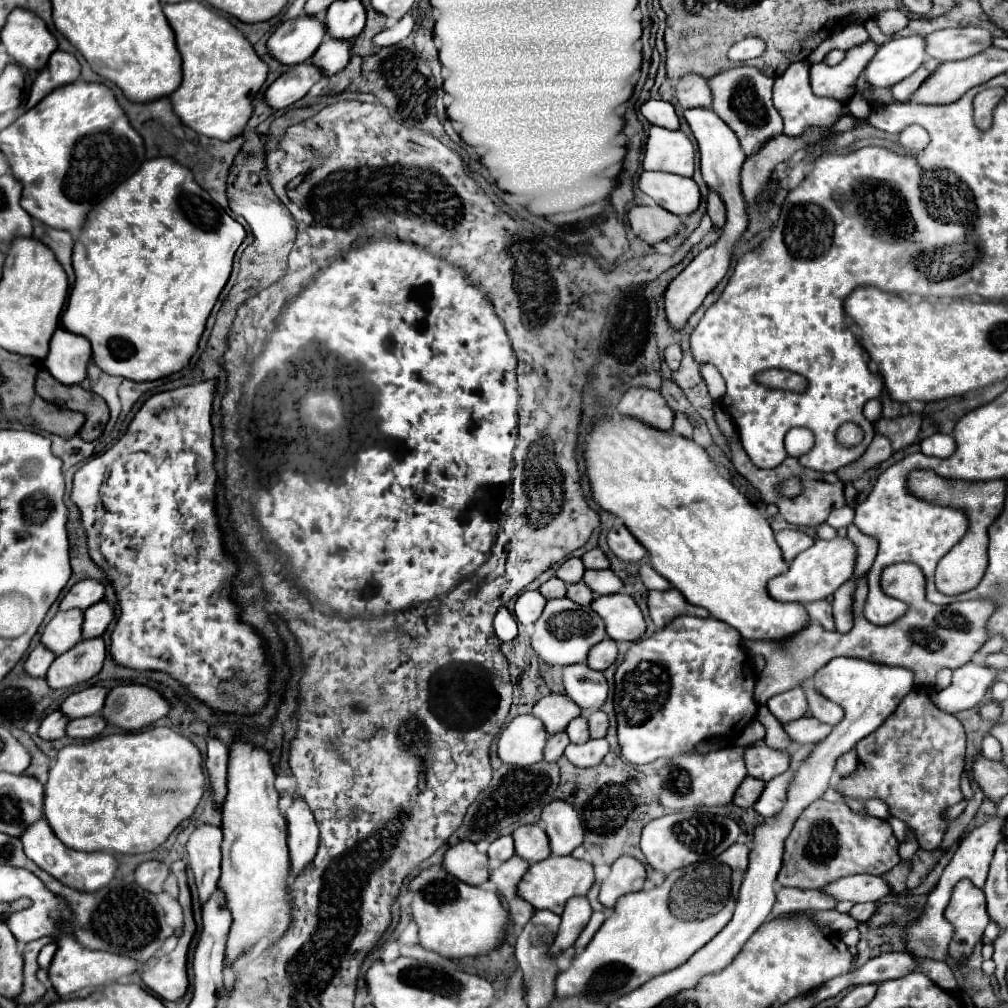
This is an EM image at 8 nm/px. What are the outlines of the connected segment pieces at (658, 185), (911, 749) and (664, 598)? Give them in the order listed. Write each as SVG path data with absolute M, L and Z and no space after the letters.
M645 171L639 179L641 191L657 201L659 207L675 215L691 215L699 209L701 193L693 179L685 179L671 173Z
M911 691L895 709L891 719L873 731L865 739L857 743L859 767L853 775L843 777L835 783L835 787L849 799L867 799L877 797L889 805L893 817L905 821L917 835L919 847L933 851L941 847L943 833L947 829L947 821L943 819L943 811L963 799L959 789L959 775L963 771L965 761L965 729L955 715L939 711L931 699L923 691Z
M677 589L669 591L649 591L649 615L657 629L663 629L679 615L695 615L695 617L709 617L709 611L703 607L695 607L685 601L685 597Z

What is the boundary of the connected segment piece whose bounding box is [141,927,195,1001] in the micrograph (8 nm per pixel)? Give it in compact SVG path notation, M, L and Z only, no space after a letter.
M189 927L183 931L179 937L179 943L175 951L169 955L163 955L151 969L143 971L143 983L155 991L161 999L167 1001L177 1001L185 995L189 987L189 977L187 977L187 951L191 945L195 931Z

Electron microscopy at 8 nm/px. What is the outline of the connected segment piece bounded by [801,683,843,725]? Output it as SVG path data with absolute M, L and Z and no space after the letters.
M803 683L801 689L805 691L807 695L807 701L809 701L809 711L815 719L823 721L823 723L829 723L829 725L835 725L841 721L843 717L843 709L837 705L837 703L831 703L829 699L825 699L823 695L819 695L819 691L815 691L815 687L811 683Z

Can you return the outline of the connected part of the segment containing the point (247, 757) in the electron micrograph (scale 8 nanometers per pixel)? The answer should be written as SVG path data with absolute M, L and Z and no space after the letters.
M241 741L231 745L227 777L229 793L223 803L223 863L219 877L219 887L225 891L227 907L233 915L225 953L224 982L233 979L227 967L235 967L235 959L261 939L275 943L275 939L289 927L285 881L289 875L287 823L279 813L279 793L273 783L275 771L265 751Z

